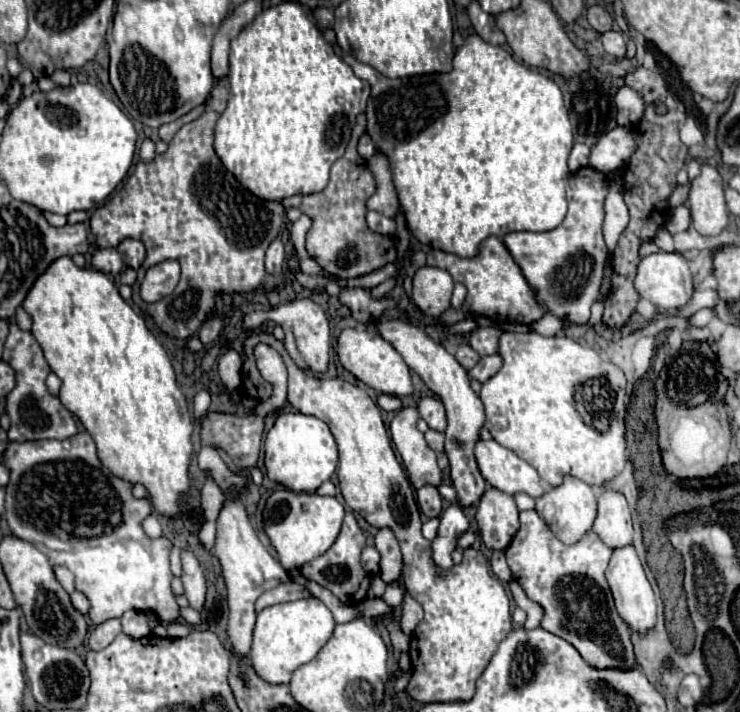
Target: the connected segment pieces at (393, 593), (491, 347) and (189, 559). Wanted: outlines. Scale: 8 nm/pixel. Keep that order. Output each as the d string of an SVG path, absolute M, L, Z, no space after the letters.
M386 587L386 591L384 591L384 595L380 597L382 601L386 601L386 605L394 611L394 615L396 615L396 611L400 611L400 605L402 605L402 587Z
M478 327L470 333L470 345L480 357L494 355L498 353L500 335L502 335L502 329L498 327Z
M182 549L182 583L184 583L184 595L190 601L190 607L200 609L206 597L206 583L204 573L198 565L196 555L190 549Z

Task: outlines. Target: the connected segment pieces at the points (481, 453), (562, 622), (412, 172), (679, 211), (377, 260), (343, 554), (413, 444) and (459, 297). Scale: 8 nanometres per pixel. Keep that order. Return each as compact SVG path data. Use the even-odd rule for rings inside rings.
M480 439L474 447L474 455L482 477L492 487L510 495L522 491L534 499L544 495L546 489L538 477L538 471L494 439Z
M534 509L520 511L520 529L504 553L514 579L530 599L544 607L542 627L546 631L572 643L590 667L622 671L638 667L630 641L632 631L616 613L604 577L612 549L594 531L588 531L574 545L564 545Z
M332 27L320 29L320 33L336 55L372 87L366 107L368 135L376 143L376 149L390 159L406 225L420 243L458 257L474 257L480 243L490 235L504 237L512 231L550 231L564 221L564 185L574 135L562 91L554 79L518 63L506 49L482 41L478 35L470 35L456 51L450 73L388 79L374 67L344 53L336 43Z
M680 205L670 213L666 229L674 235L674 233L680 233L680 231L686 231L688 227L690 227L690 209L686 205Z
M352 141L346 149L344 161L350 163L334 163L330 169L330 183L324 191L314 195L294 195L282 201L286 209L298 207L304 215L312 219L312 227L306 233L306 249L310 257L314 257L328 273L338 277L360 277L372 273L386 263L396 261L396 241L390 235L372 233L366 225L366 199L374 193L374 177L366 163L360 159L356 151L356 143Z
M346 513L340 535L334 541L334 545L318 559L302 565L300 573L304 579L314 581L314 583L322 585L324 589L330 589L342 603L360 603L368 595L368 589L370 589L370 575L360 567L360 553L362 553L364 545L366 545L366 537L364 537L362 529L358 527L356 517L352 513Z
M414 407L402 409L390 421L390 437L396 445L402 463L408 471L410 483L420 489L422 485L440 485L442 471L436 463L436 453L424 441L424 435L416 429L418 411Z
M457 283L454 286L454 290L451 297L451 307L458 309L461 308L467 295L467 289L461 283Z

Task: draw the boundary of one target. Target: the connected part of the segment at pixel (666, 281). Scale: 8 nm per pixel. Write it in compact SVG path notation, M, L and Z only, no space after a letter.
M658 251L658 253L652 253L652 255L640 259L638 271L634 277L634 287L642 299L648 299L650 303L654 303L662 309L682 307L694 291L692 275L690 275L686 259L680 253L666 253L666 251Z

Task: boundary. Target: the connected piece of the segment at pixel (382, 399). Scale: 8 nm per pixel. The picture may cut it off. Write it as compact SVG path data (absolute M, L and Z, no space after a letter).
M380 394L376 400L378 406L387 411L397 411L402 407L400 398L393 395Z

